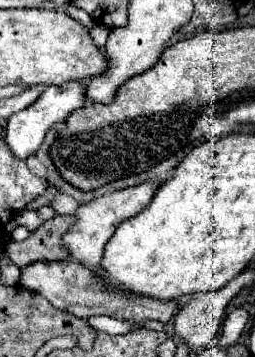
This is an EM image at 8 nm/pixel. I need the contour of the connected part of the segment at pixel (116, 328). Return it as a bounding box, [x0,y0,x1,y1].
[88,315,135,335]

